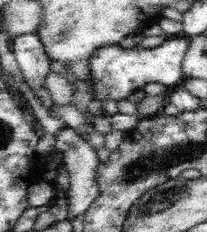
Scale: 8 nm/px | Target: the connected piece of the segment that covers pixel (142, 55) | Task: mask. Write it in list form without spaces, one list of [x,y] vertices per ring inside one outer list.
[[[168,37],[162,45],[154,49],[146,49],[141,46],[125,49],[121,45],[107,45],[106,48],[99,49],[91,61],[89,61],[89,80],[88,87],[92,92],[92,99],[113,99],[121,101],[127,99],[127,95],[135,89],[143,89],[145,83],[161,83],[169,88],[175,87],[184,82],[183,70],[181,65],[187,51],[191,49],[189,37]]]

